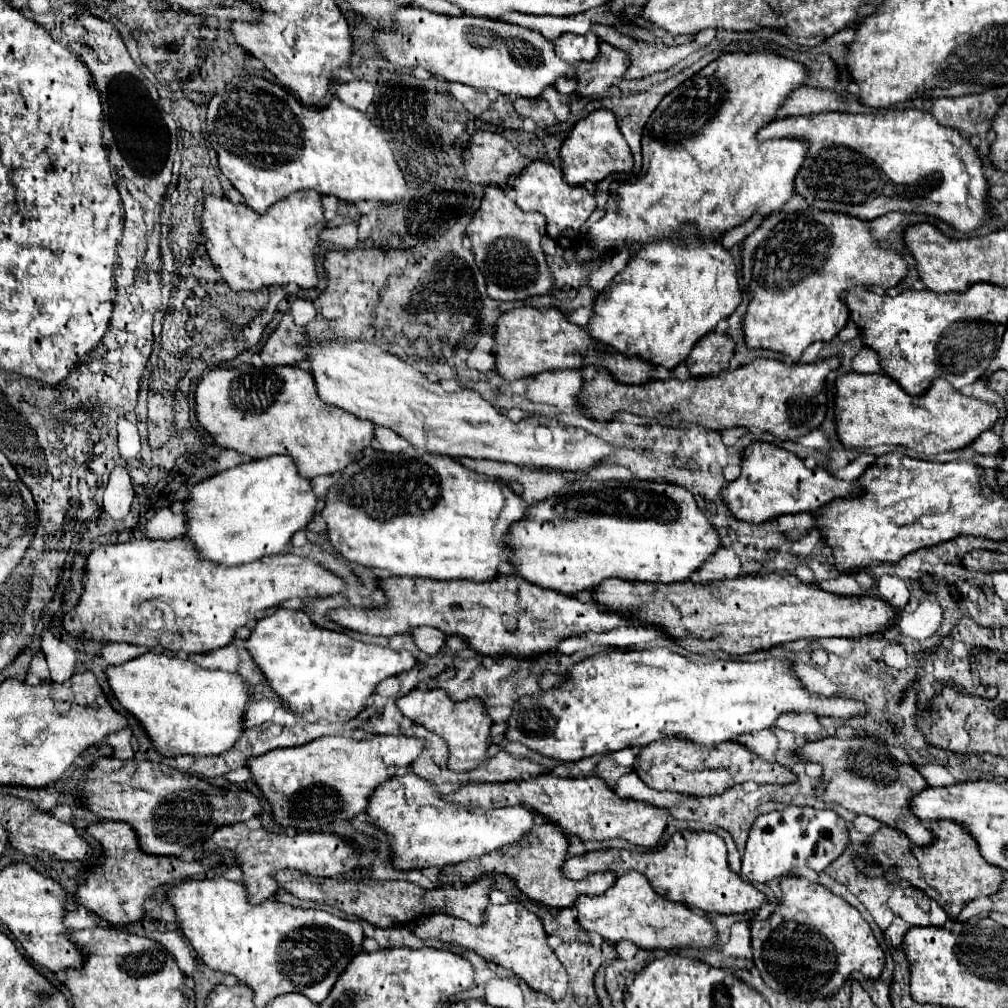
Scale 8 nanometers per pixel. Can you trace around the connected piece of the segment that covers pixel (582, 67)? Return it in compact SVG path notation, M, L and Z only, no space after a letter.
M601 42L599 54L589 62L577 62L577 94L601 96L619 80L629 68L629 56L625 50Z

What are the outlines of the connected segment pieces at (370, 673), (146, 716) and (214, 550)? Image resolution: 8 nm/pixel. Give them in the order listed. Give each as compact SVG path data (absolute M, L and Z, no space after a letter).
M279 608L275 614L261 618L251 630L247 648L271 688L307 722L333 724L355 718L381 680L407 672L417 664L417 658L407 650L395 652L355 642L343 632L315 626L307 612L289 608Z
M147 652L121 666L109 666L107 676L115 698L139 720L163 756L219 756L245 734L245 708L253 702L253 692L239 674L205 670L189 658Z
M269 456L263 460L251 460L231 470L223 470L211 478L205 478L189 492L189 498L185 502L189 528L185 538L193 540L203 556L217 564L237 566L245 562L255 562L257 558L285 552L293 534L307 528L317 512L317 504L319 498L313 492L311 480L299 474L297 464L291 456Z

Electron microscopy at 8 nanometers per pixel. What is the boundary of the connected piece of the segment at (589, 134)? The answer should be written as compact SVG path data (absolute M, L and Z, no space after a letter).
M595 110L587 118L579 120L569 134L569 138L561 146L561 160L563 160L563 176L569 184L585 184L585 182L601 182L609 174L615 172L631 172L633 168L633 154L629 144L625 142L615 114L611 110Z

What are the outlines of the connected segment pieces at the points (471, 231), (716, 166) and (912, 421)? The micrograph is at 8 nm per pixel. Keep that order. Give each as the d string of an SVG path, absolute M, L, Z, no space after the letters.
M485 188L481 206L467 226L467 236L473 242L475 262L487 280L487 294L493 300L525 300L555 290L553 274L541 248L545 226L547 222L541 214L523 212L499 188Z
M735 50L735 52L727 52L727 54L721 54L717 60L713 60L711 64L707 64L703 70L699 70L697 74L693 74L689 80L685 80L683 84L679 84L673 92L669 92L657 106L657 110L651 114L651 118L647 120L645 124L645 130L643 130L643 172L639 176L639 180L631 182L631 184L621 184L615 194L619 196L619 202L617 204L609 204L609 210L607 214L597 220L587 238L585 238L585 244L579 248L579 260L587 260L587 258L593 258L601 252L607 252L607 250L617 250L619 244L635 244L635 246L641 246L645 240L655 240L655 238L667 238L667 236L673 236L681 230L683 224L697 224L697 228L701 228L701 232L705 232L705 236L723 236L729 228L737 226L737 224L743 224L747 218L751 218L755 212L761 212L765 216L777 212L783 208L783 204L795 194L795 176L807 156L807 150L809 150L809 144L807 140L803 138L773 138L773 140L763 140L759 142L757 134L763 126L767 126L769 122L775 120L777 112L781 110L783 102L789 98L789 94L793 90L797 90L799 86L805 84L805 80L809 78L809 70L799 64L799 62L793 62L789 58L783 58L771 50L751 50L751 52L745 52L745 50Z
M843 374L835 380L837 432L847 448L899 444L917 452L937 454L969 446L981 432L993 428L999 410L979 398L963 396L945 378L937 378L923 394L911 396L887 374Z

